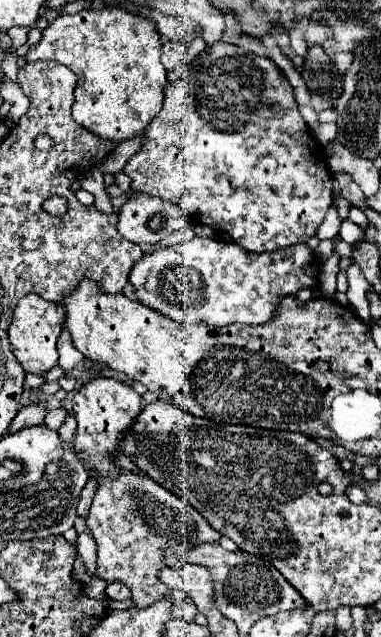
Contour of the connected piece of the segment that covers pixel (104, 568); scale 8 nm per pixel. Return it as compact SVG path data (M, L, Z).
M121 469L115 481L99 481L93 497L87 527L97 541L97 575L109 581L123 581L133 591L135 607L147 607L159 597L171 597L175 601L173 617L195 621L195 603L183 591L169 591L159 581L159 571L165 567L163 557L169 549L189 551L191 547L219 541L215 531L187 501L165 491L147 475L139 475L129 469Z

